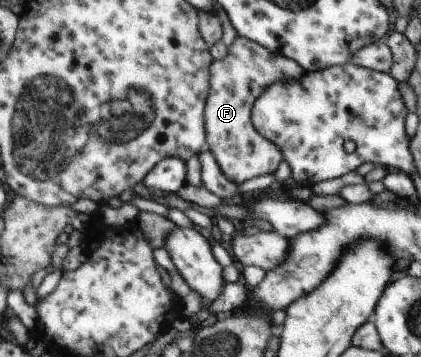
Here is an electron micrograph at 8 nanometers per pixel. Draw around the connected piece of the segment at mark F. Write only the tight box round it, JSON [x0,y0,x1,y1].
[204,36,305,185]

